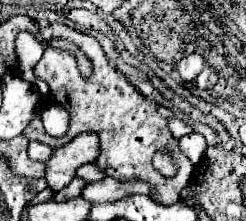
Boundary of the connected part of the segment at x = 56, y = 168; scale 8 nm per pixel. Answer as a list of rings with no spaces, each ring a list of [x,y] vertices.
[[[79,134],[69,144],[53,148],[51,158],[45,162],[47,186],[53,192],[59,192],[71,182],[75,170],[83,164],[95,162],[97,154],[99,154],[99,138],[95,134]]]

